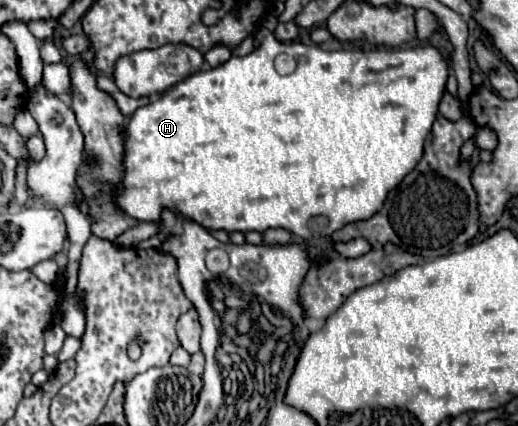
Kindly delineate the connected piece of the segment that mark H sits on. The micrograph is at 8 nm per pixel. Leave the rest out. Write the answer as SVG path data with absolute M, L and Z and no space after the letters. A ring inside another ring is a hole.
M260 27L255 35L260 37L259 48L247 56L233 56L229 62L205 70L195 72L175 84L173 88L165 90L157 100L147 106L141 106L133 112L129 122L123 128L123 180L113 196L113 204L125 212L127 216L135 218L137 222L161 222L163 210L171 210L181 218L197 222L205 230L225 230L225 232L265 232L269 228L285 228L305 240L319 240L331 236L335 230L343 228L345 224L359 222L371 218L381 206L391 188L395 188L403 176L407 176L417 162L421 160L424 152L425 141L431 133L431 126L439 112L439 96L447 90L447 78L451 74L451 58L443 54L435 46L415 46L405 50L355 50L355 48L341 48L341 50L323 50L315 44L301 44L291 42L283 44L277 42L273 33L265 27ZM285 54L287 61L297 61L295 72L287 75L279 74L275 69L275 59L278 55ZM419 76L419 96L415 96L415 78Z

